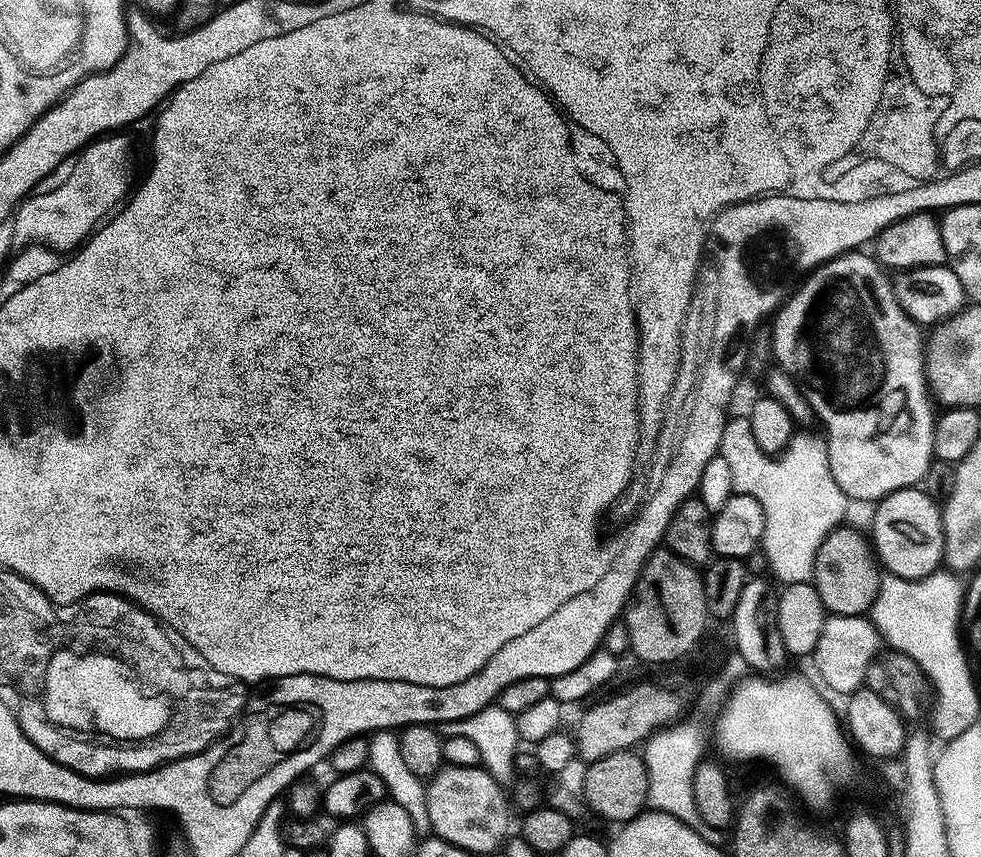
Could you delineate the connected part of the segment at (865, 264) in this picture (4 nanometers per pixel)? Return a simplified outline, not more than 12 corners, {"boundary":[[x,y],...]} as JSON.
{"boundary":[[860,250],[774,317],[849,501],[923,485],[925,333]]}

